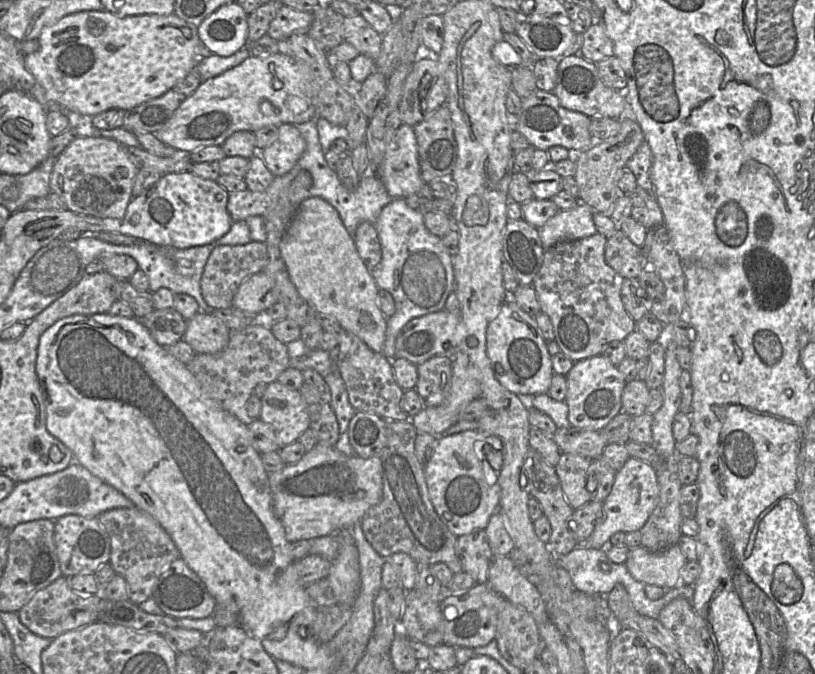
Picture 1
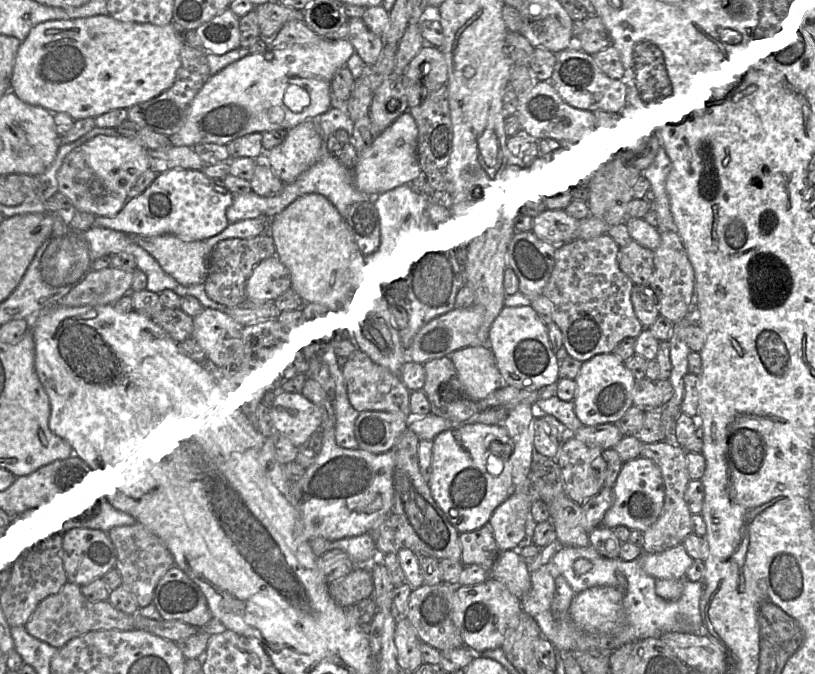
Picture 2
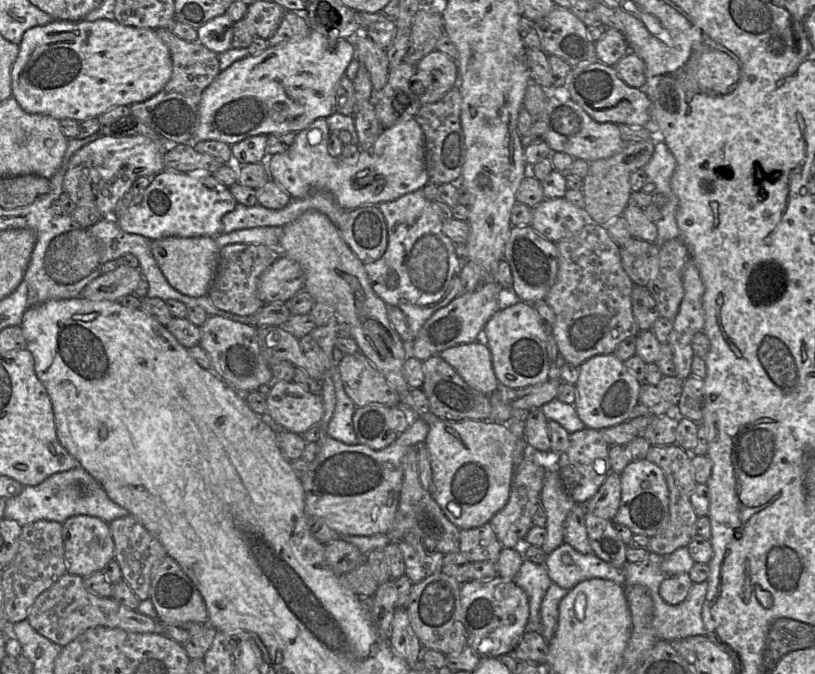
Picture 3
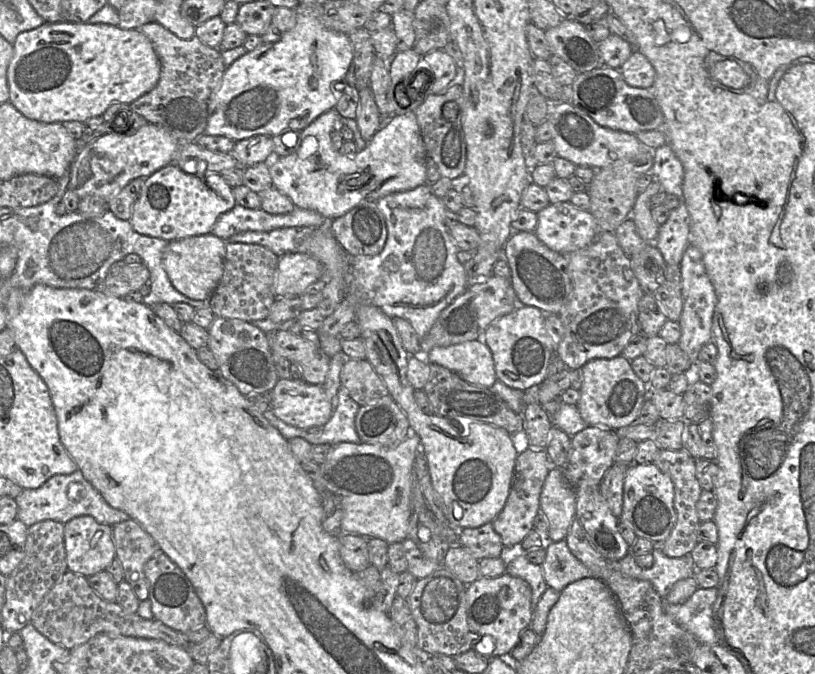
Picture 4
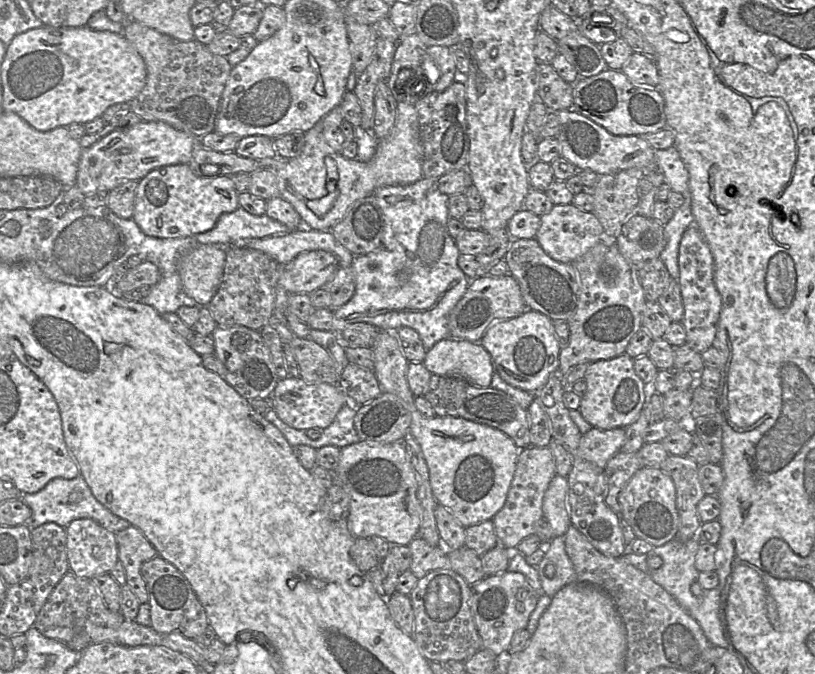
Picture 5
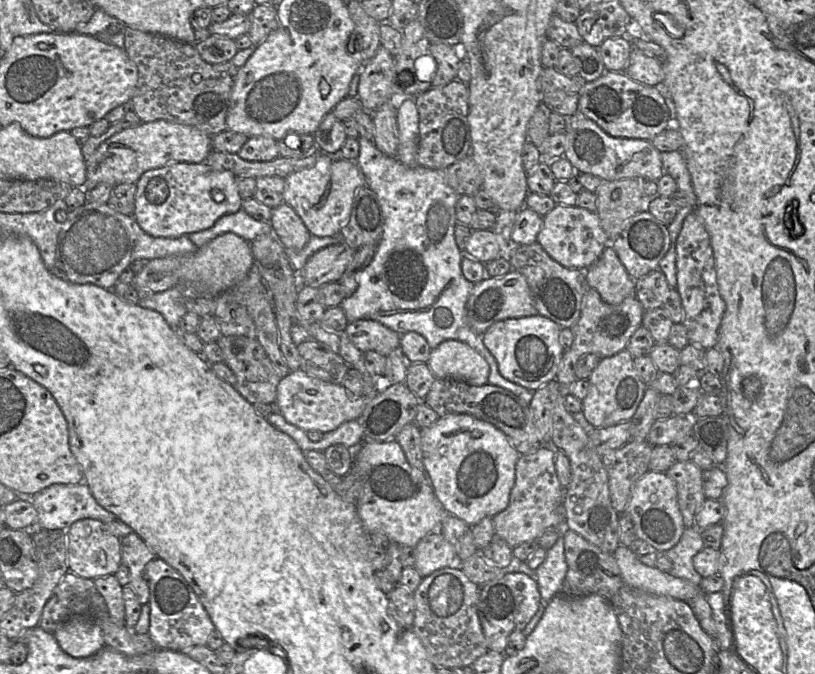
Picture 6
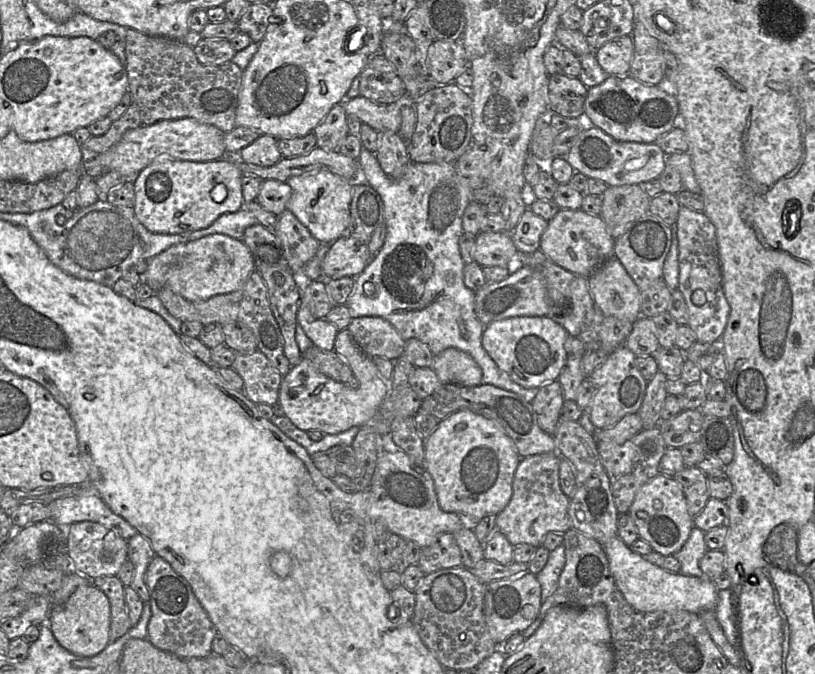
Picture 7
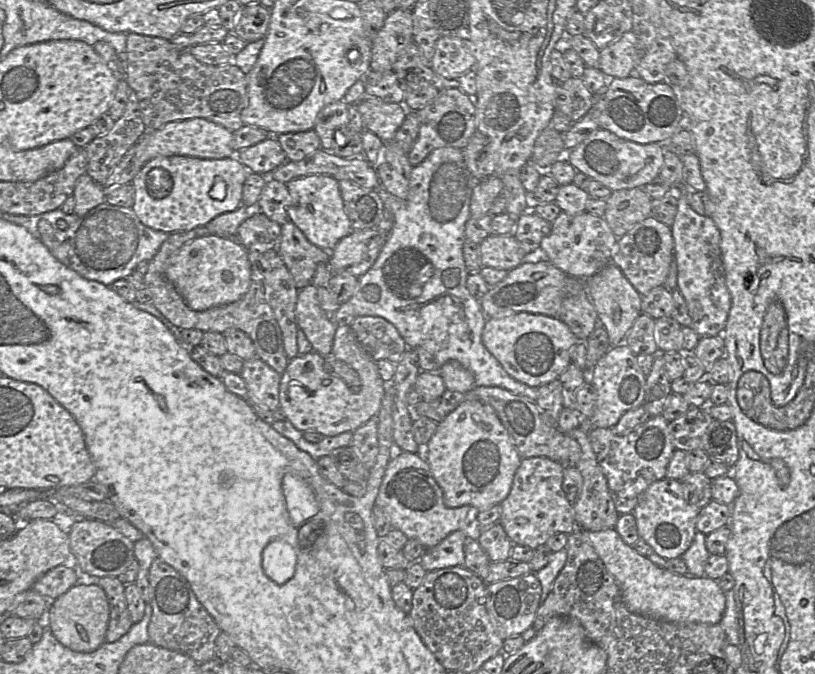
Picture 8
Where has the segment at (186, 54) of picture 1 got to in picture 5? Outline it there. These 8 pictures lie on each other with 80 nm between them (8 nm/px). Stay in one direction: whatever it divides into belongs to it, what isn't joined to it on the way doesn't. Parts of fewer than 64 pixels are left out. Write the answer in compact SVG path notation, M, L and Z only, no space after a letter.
M44 25L15 36L12 42L7 46L5 57L1 65L2 109L3 111L17 114L38 131L50 131L57 127L68 127L73 123L85 124L101 117L110 106L133 100L144 88L146 77L147 72L142 57L124 35L109 31L96 31L88 26L78 28L55 28Z

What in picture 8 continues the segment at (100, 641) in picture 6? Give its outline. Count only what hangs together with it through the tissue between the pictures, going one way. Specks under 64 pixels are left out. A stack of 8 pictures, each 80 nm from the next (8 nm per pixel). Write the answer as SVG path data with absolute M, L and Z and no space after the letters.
M75 584L53 600L44 620L55 638L65 647L77 652L92 652L105 642L110 608L104 590L93 584Z

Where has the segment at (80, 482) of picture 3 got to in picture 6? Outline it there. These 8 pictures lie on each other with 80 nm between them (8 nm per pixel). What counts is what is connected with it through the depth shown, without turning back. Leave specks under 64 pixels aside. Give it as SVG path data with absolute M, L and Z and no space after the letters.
M81 482L76 485L53 484L35 494L16 493L19 500L30 502L37 511L36 523L38 528L67 530L71 524L81 519L94 519L100 521L110 532L118 538L130 533L132 529L117 516L104 509L97 503L89 487Z

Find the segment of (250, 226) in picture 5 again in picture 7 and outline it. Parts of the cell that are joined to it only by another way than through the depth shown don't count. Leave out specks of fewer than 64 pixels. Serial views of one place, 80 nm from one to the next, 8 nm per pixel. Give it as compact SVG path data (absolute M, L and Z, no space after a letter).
M243 207L237 212L222 214L207 228L180 234L188 234L189 241L197 240L211 234L225 234L243 241L245 229L257 223L259 223L258 219Z

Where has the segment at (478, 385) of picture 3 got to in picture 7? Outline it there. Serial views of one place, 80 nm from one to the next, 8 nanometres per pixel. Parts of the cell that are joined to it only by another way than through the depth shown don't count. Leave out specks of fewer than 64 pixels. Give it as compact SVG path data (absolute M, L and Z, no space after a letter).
M449 347L434 355L431 367L442 383L462 386L482 384L482 370L477 362L466 352Z

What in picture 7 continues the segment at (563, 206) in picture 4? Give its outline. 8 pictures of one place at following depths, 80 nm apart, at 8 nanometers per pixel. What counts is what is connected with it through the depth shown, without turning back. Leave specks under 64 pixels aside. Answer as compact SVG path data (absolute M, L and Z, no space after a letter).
M560 209L558 213L548 221L547 229L541 236L540 250L555 264L577 275L589 277L608 258L613 255L615 239L609 233L608 227L601 216L593 216L582 209Z

